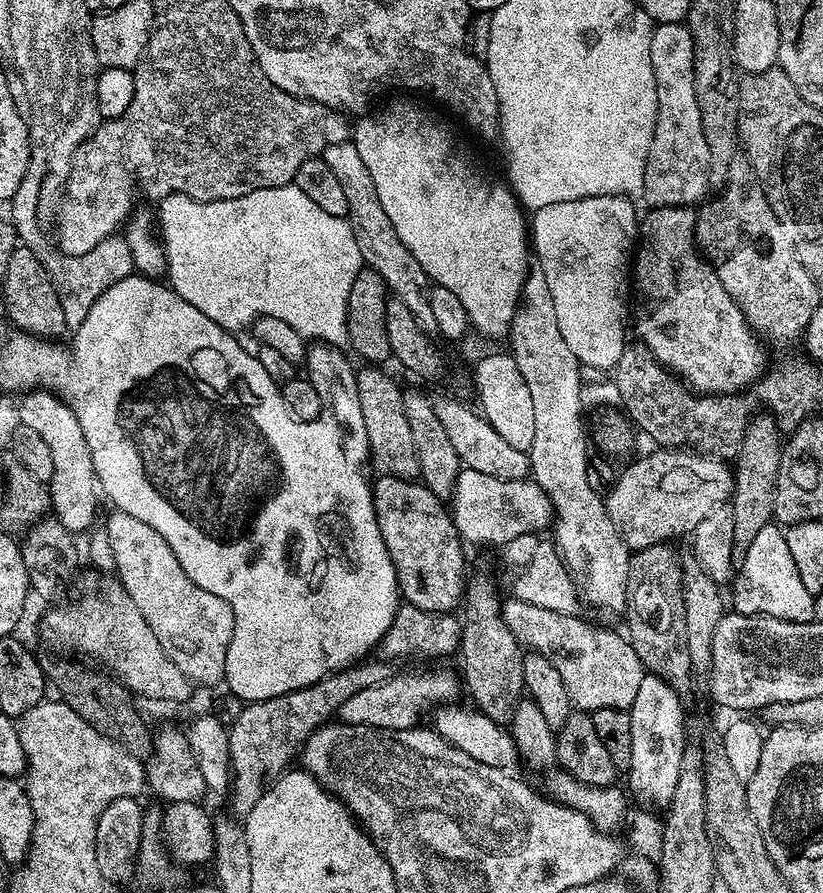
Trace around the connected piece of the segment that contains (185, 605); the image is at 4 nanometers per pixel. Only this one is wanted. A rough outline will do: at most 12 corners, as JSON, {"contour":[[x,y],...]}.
{"contour":[[109,511],[118,583],[193,685],[223,681],[234,610],[166,538]]}

